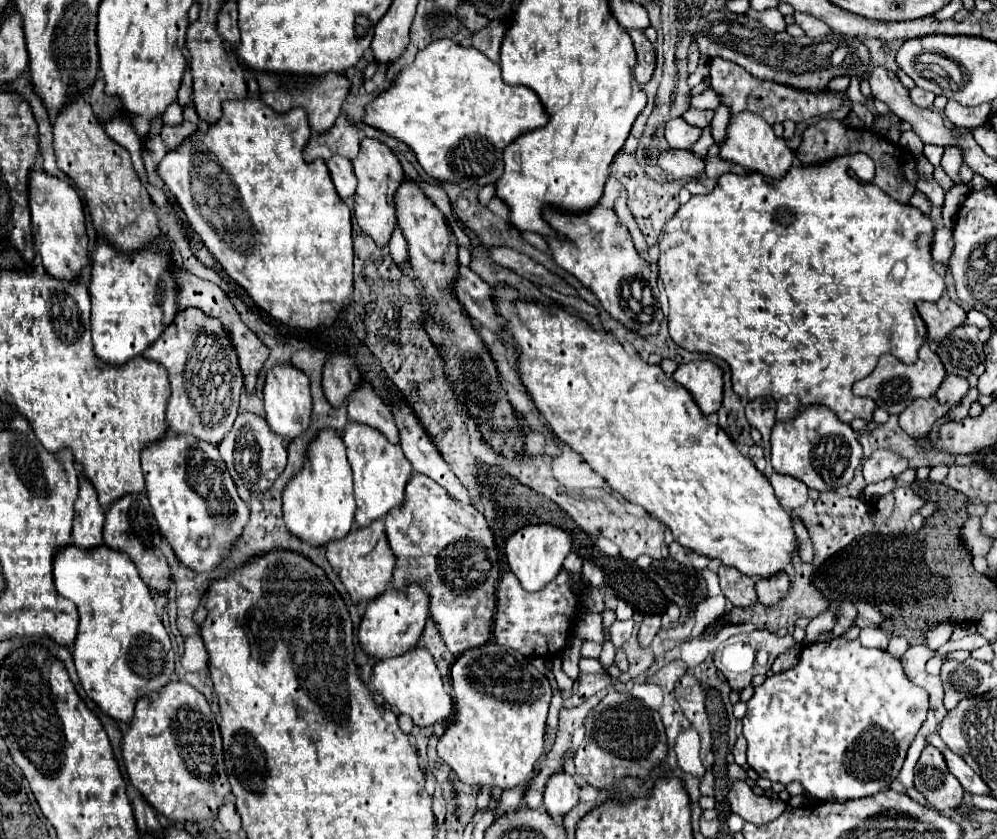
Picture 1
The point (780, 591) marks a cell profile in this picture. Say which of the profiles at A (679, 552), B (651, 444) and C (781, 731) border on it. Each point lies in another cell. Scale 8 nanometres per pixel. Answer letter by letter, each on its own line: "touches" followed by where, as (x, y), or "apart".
A: apart
B: touches (770, 578)
C: apart

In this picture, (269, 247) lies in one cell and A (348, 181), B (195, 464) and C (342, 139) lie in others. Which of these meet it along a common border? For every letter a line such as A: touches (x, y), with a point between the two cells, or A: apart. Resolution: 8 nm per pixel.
A: touches (333, 183)
B: apart
C: touches (304, 151)

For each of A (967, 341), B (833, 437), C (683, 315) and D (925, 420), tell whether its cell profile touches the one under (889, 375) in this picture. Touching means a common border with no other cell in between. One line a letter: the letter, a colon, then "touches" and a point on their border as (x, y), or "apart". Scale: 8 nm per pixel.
A: touches (941, 362)
B: apart
C: touches (874, 369)
D: touches (912, 402)

